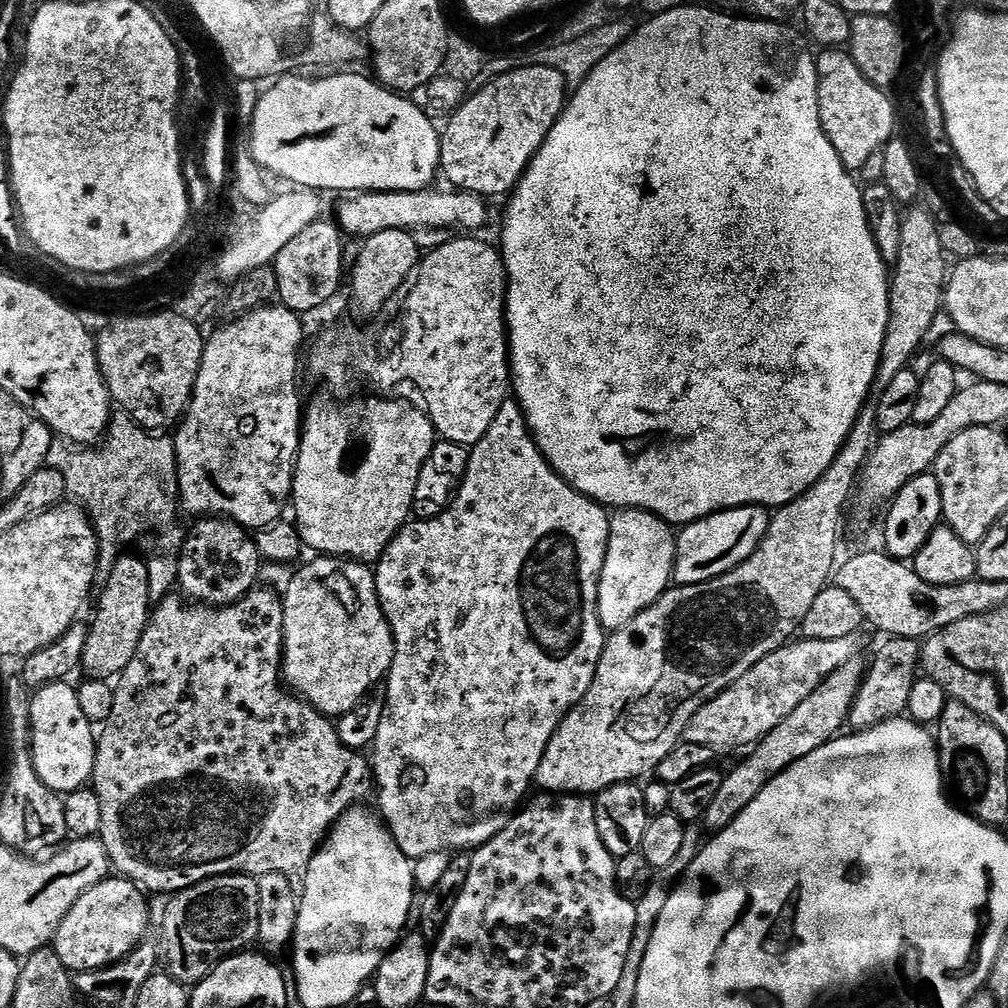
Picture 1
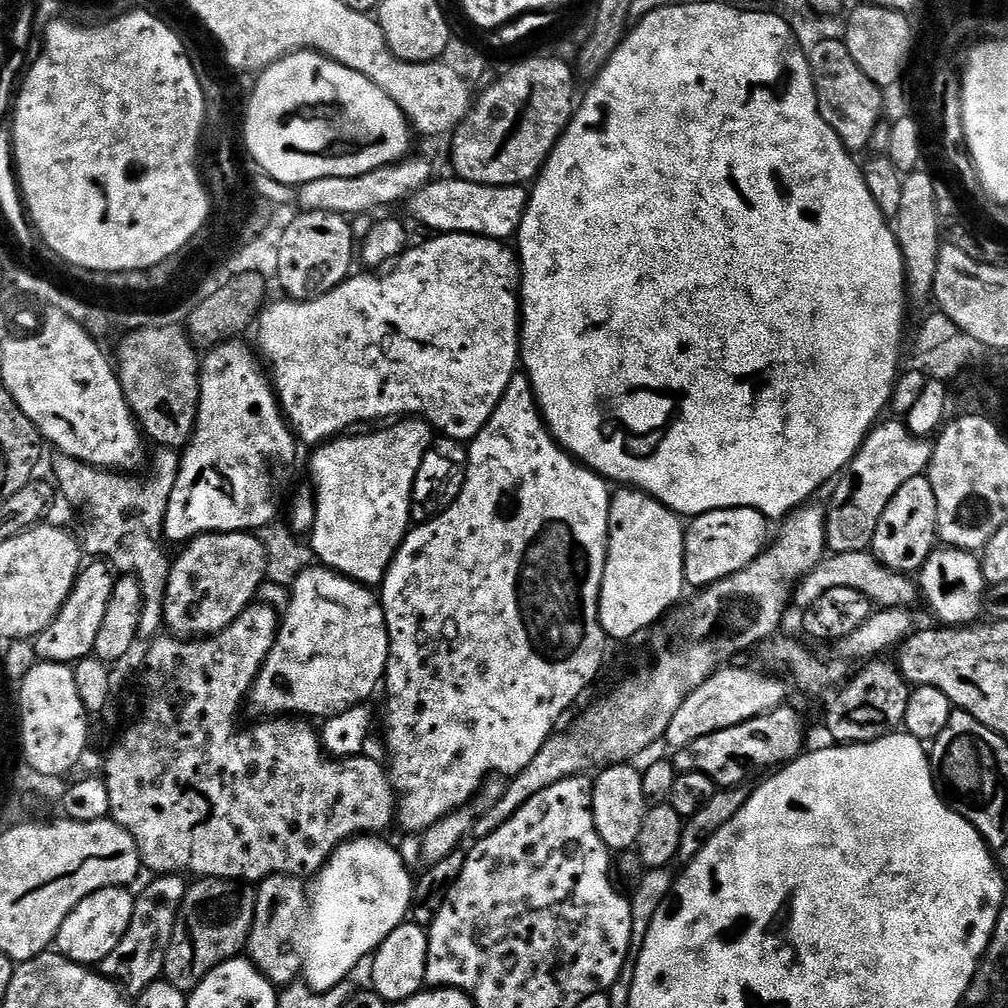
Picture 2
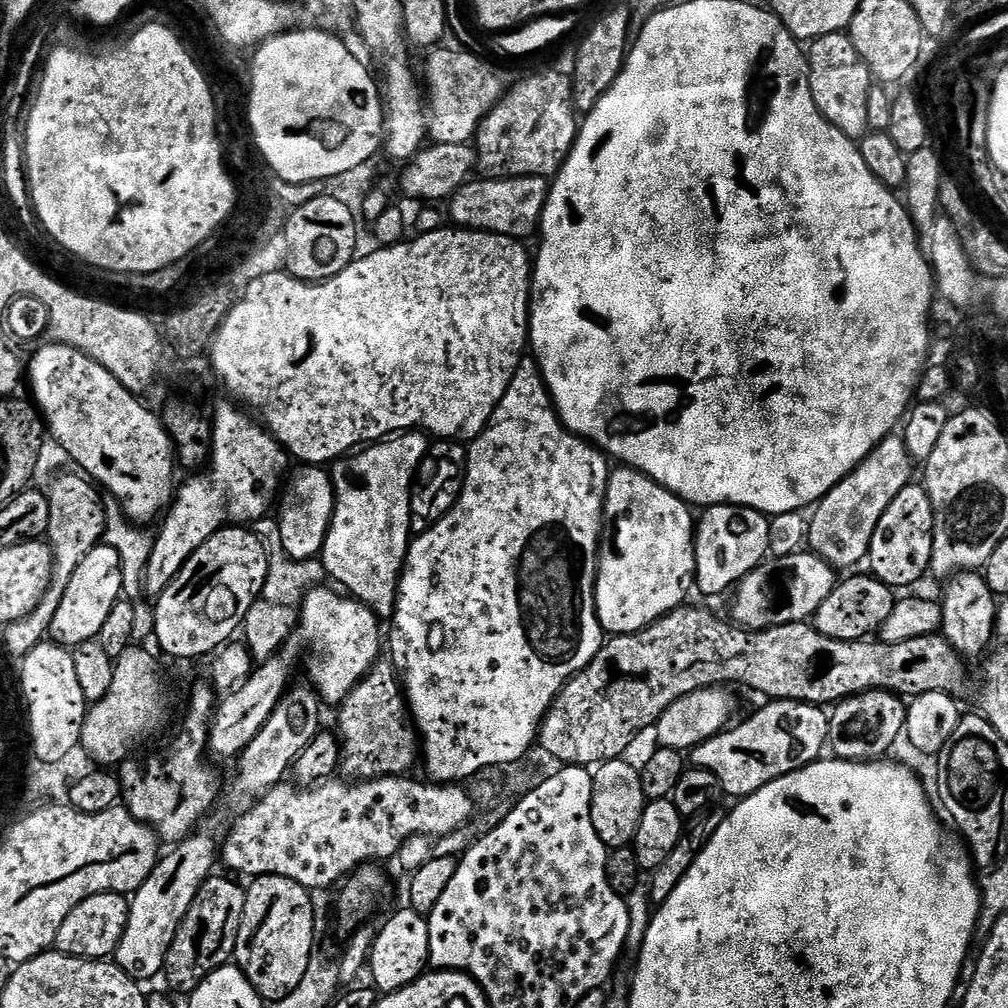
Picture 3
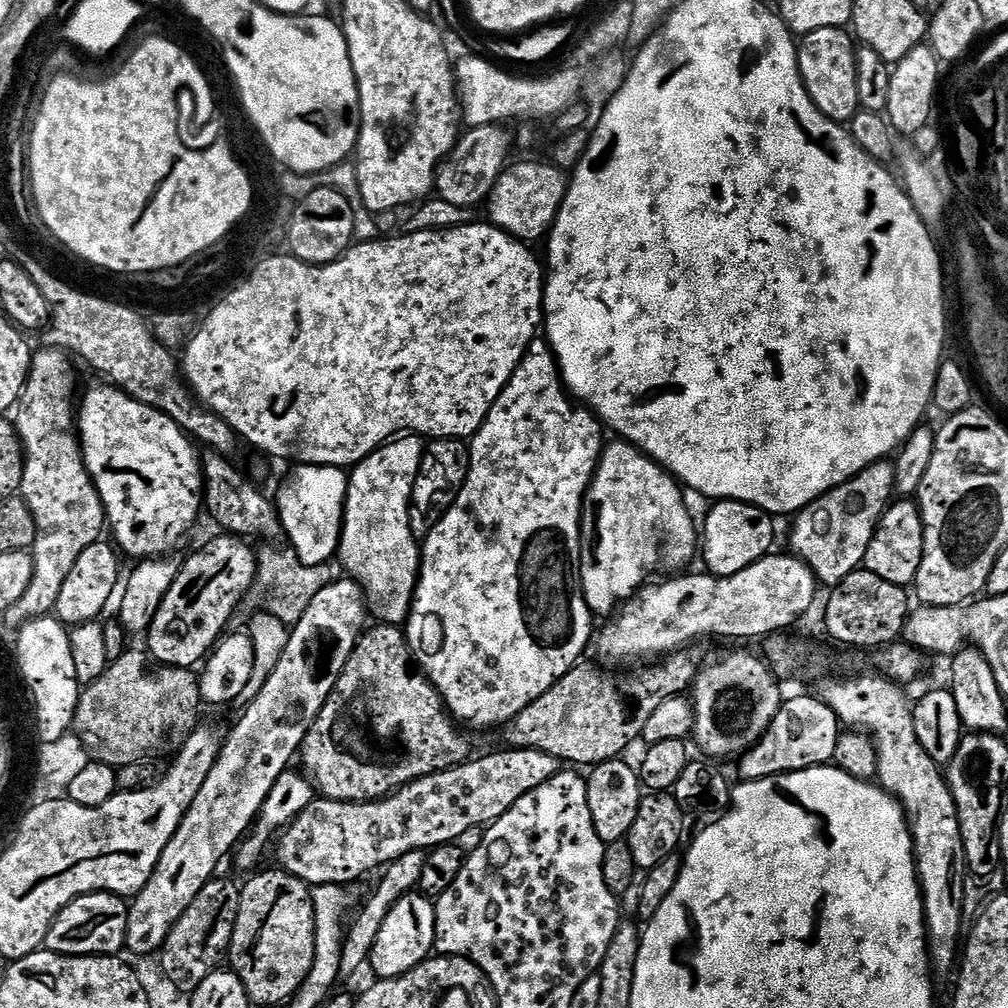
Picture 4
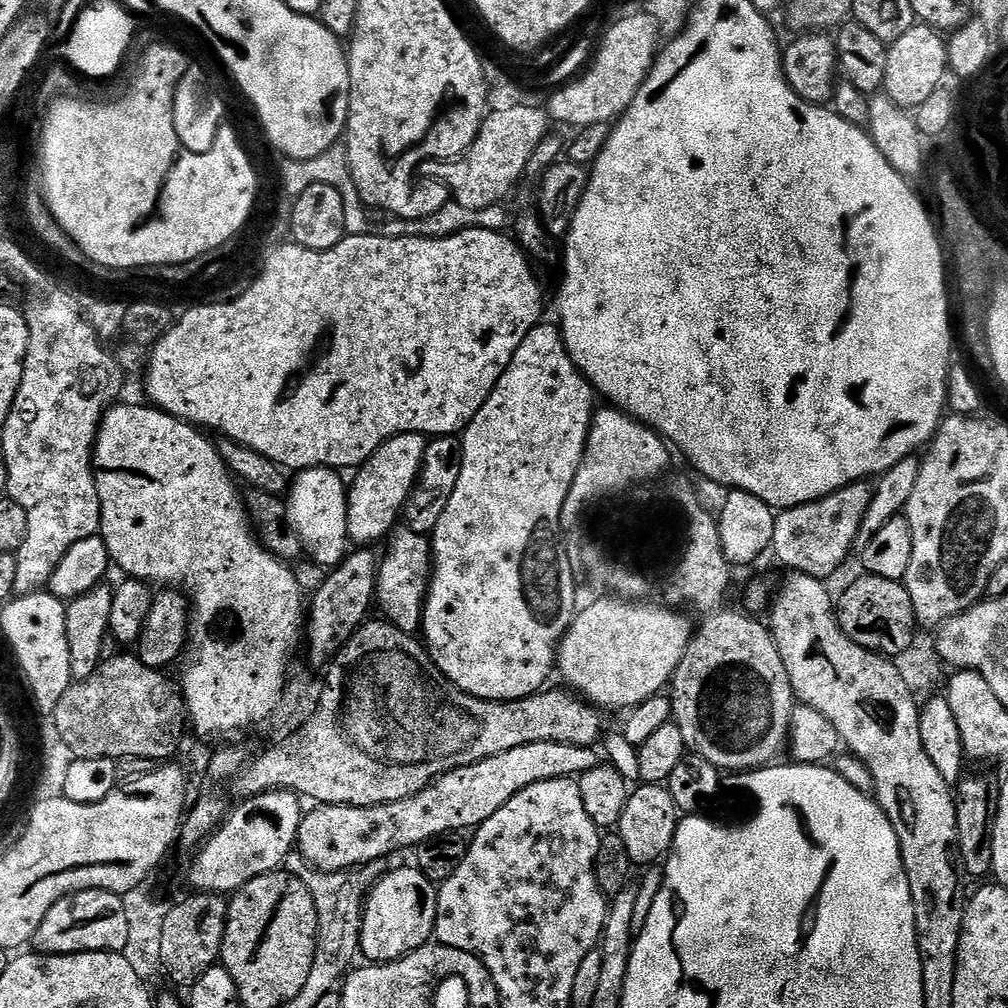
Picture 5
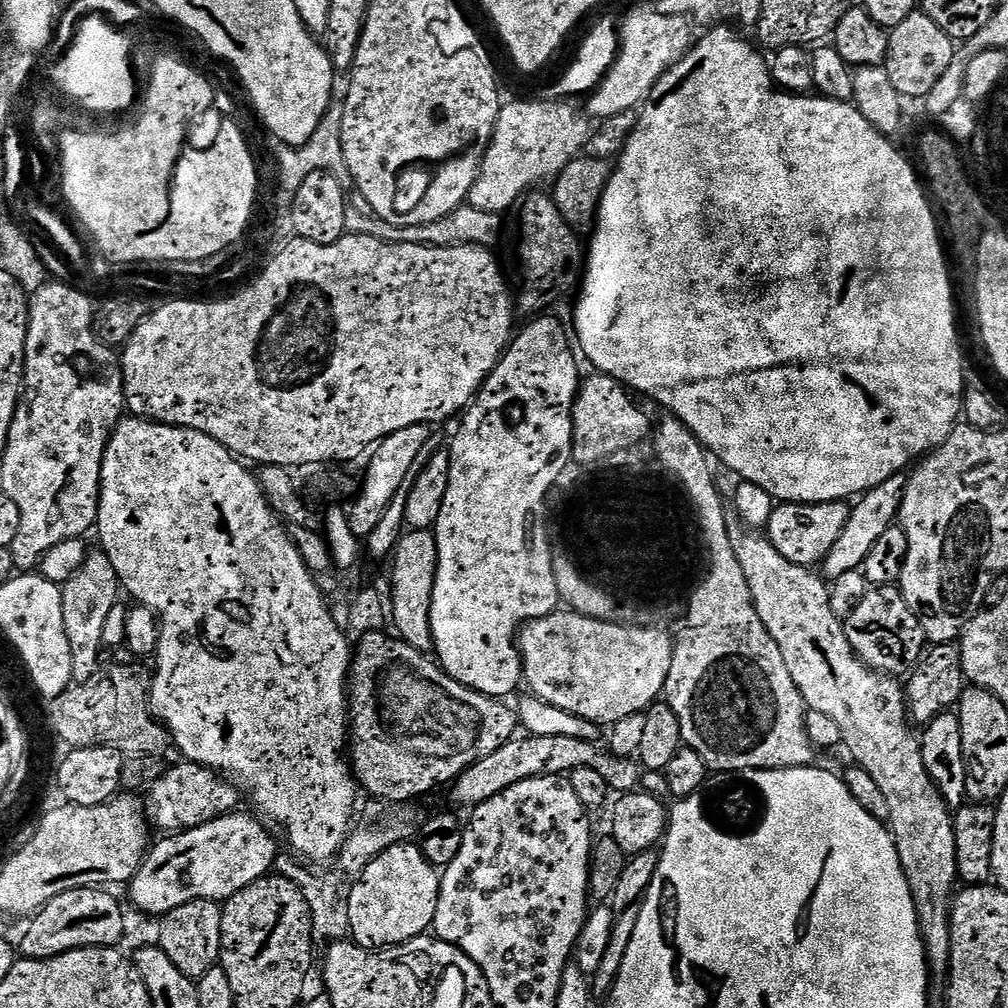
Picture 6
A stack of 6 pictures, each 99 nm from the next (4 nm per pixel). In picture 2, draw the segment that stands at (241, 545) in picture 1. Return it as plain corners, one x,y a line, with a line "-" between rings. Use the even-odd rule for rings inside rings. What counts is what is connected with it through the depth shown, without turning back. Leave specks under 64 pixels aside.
210,532
196,537
181,552
172,565
164,599
167,631
177,638
216,636
259,597
260,583
268,574
266,550
259,535
250,532

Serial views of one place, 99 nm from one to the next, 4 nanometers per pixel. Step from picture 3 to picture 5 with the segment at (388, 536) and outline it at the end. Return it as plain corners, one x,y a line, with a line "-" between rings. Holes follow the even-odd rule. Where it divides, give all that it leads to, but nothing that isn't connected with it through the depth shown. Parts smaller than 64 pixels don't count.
402,432
392,440
388,440
374,453
365,464
359,465
355,473
356,481
348,488
348,530
351,539
360,546
375,545
375,540
380,540
396,524
396,519
401,519
406,505
411,497
416,481
424,467
424,452
429,446
429,441
419,432
-
403,530
396,536
396,549
392,556
379,561
376,577
376,600
378,608
389,624
398,630
413,634
421,631
424,623
424,609
428,598
430,581
434,575
432,546
428,536
419,536
417,532

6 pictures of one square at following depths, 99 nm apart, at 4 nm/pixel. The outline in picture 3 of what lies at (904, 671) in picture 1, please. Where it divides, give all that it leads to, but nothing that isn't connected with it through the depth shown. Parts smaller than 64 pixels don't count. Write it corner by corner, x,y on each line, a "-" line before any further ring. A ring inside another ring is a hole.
883,690
865,692
855,699
849,698
839,701
831,709
828,718
828,743
827,747
832,748
831,755
837,760
855,760
857,762
876,762
884,756
896,744
896,739
901,739
906,728
906,704
901,697

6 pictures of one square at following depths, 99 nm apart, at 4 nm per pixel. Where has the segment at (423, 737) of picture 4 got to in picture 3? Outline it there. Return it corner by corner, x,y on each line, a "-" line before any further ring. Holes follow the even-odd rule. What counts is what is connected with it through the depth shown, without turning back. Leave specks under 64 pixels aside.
381,658
376,661
367,676
360,681
358,686
339,705
340,728
338,727
338,739
342,745
339,771
349,781
377,780
383,776
404,776
412,767
417,767
422,756
422,741
417,733
416,725
408,710
408,701
404,695
402,681
392,665
391,659

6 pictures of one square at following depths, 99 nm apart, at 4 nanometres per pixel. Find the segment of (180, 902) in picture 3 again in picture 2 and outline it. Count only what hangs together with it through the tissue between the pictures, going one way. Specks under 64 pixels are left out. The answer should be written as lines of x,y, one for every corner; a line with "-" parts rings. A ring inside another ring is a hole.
164,878
152,892
152,900
156,905
147,912
144,906
137,907
132,924
126,930
122,942
98,965
100,975
107,976
117,982
122,982
125,989
133,988
136,994
143,992
155,980
164,975
164,963
172,935
178,919
177,905
172,905
180,892
179,879
-
165,900
168,904
160,904

